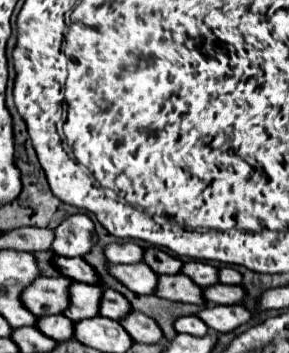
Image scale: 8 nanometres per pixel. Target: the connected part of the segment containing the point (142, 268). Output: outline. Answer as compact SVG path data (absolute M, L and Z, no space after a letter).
M106 263L108 273L118 279L122 285L126 285L130 291L138 295L150 295L156 289L158 275L146 267L146 263L134 263L134 265L114 265Z

